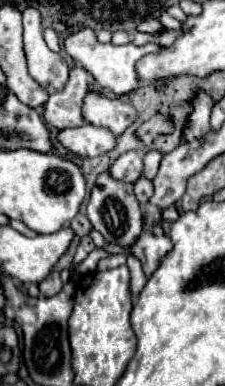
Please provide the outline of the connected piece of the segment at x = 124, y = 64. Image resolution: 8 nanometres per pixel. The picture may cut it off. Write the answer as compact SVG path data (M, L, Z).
M81 28L79 32L73 32L69 34L65 40L63 40L63 48L65 52L79 64L83 64L83 68L95 78L95 82L109 94L113 96L123 96L123 94L129 94L133 92L137 86L139 86L139 78L137 78L137 72L135 72L135 62L139 58L143 58L145 54L151 54L151 52L157 52L159 46L157 44L145 44L145 46L135 46L133 42L129 44L123 44L123 46L115 46L111 42L107 44L101 44L95 36L95 30L93 28Z

